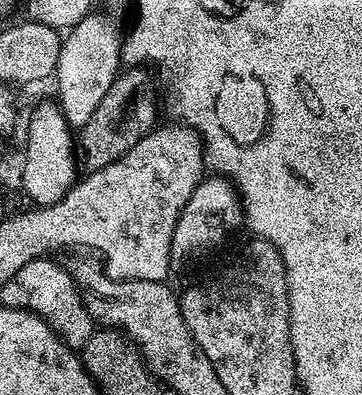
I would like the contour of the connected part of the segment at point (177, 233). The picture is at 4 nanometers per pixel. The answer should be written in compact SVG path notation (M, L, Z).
M221 174L207 175L199 180L196 190L192 190L192 198L188 198L176 222L176 230L172 234L171 261L178 265L185 260L208 255L217 244L225 242L226 236L232 235L238 227L241 229L243 224L242 203L234 186Z

